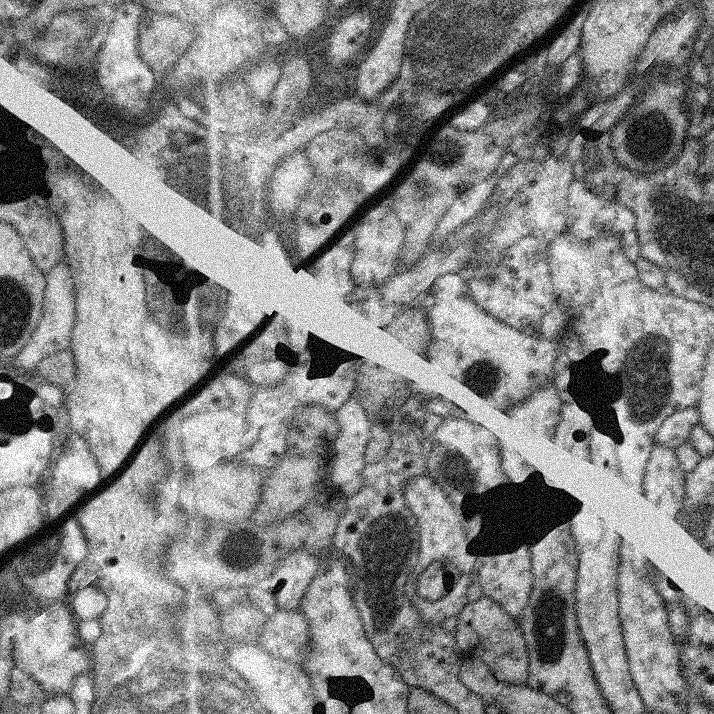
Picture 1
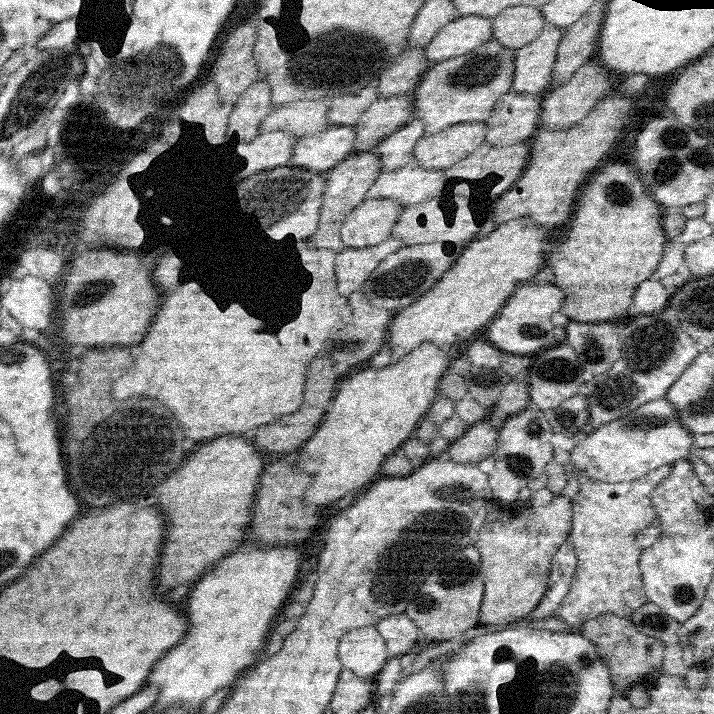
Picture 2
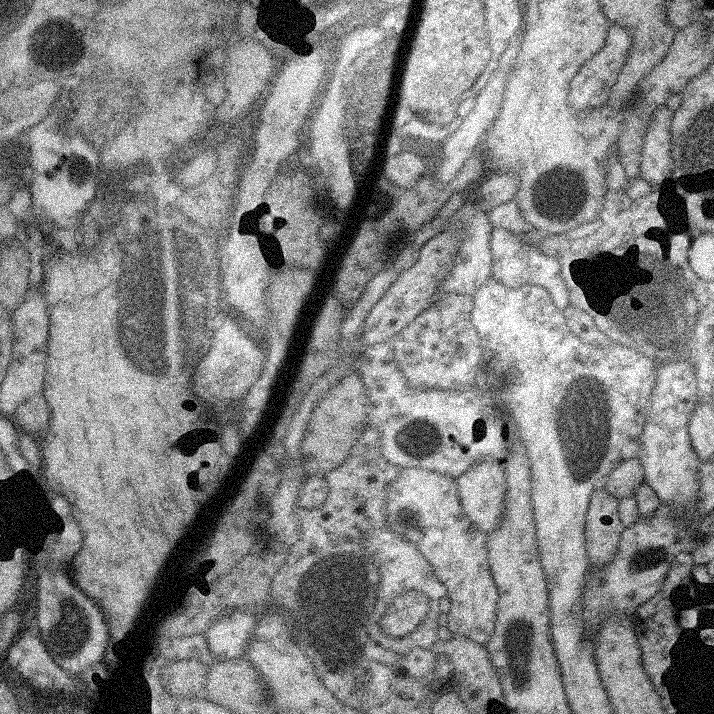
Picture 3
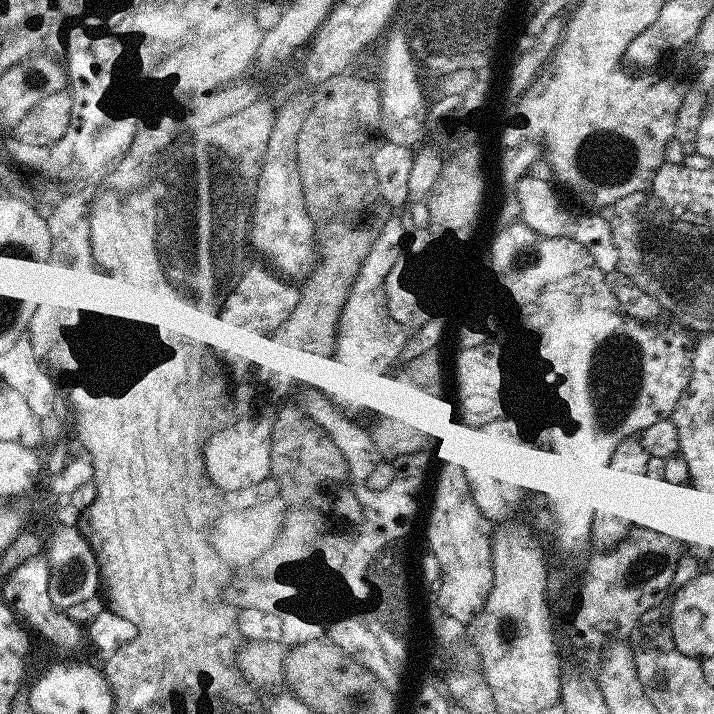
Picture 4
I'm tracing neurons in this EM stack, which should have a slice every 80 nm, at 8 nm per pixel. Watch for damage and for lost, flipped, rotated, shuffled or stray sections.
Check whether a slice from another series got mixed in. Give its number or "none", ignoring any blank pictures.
2

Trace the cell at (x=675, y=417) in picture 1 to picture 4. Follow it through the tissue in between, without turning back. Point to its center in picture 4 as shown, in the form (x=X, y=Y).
(x=661, y=441)

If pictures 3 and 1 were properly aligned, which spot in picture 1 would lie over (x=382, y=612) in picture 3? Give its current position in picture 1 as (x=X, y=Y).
(x=424, y=571)

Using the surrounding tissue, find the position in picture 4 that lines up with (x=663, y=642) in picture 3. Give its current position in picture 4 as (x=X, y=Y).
(x=665, y=656)

